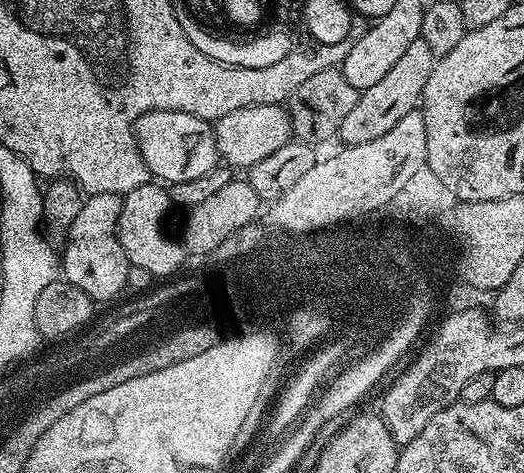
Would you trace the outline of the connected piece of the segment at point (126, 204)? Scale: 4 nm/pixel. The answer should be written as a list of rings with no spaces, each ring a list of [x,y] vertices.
[[[149,180],[146,184],[123,195],[118,233],[122,248],[128,257],[128,264],[146,268],[146,272],[150,272],[156,280],[160,278],[168,280],[179,275],[186,262],[186,251],[181,239],[172,238],[171,232],[168,231],[168,217],[172,213],[174,213],[172,197],[168,195],[163,185],[155,181]]]

